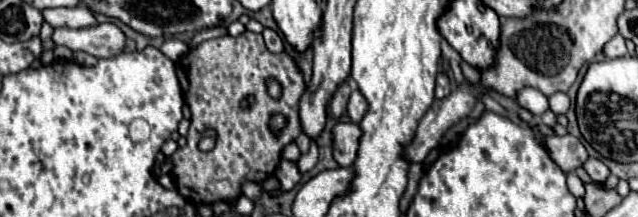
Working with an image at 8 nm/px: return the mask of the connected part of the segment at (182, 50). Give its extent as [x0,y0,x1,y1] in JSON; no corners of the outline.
[161,39,189,61]

